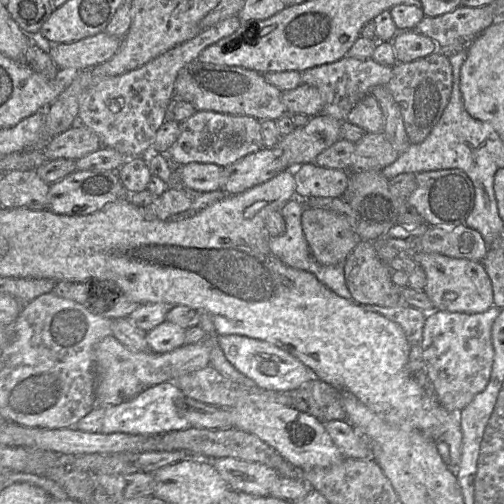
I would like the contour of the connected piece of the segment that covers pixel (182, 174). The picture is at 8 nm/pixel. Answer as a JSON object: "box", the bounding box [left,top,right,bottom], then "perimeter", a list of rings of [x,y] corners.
{"box":[176,163,223,192],"perimeter":[[[189,163],[178,167],[176,176],[187,189],[197,192],[221,190],[223,168],[215,164]]]}

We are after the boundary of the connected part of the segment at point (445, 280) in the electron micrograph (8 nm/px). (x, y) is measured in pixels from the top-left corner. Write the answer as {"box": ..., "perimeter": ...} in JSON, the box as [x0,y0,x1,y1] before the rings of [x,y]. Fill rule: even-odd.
{"box":[410,252,494,314],"perimeter":[[[416,252],[410,257],[425,271],[427,284],[424,292],[435,310],[476,314],[494,305],[491,280],[481,262],[424,252]]]}

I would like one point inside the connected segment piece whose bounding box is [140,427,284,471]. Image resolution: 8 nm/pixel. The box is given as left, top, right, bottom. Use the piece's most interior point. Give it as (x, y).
(231, 442)

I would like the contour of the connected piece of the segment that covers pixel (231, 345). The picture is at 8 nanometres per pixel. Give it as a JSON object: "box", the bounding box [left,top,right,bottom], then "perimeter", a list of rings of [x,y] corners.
{"box":[218,335,316,393],"perimeter":[[[221,335],[218,345],[235,369],[251,379],[260,390],[287,393],[316,378],[299,359],[268,342],[240,335]]]}

